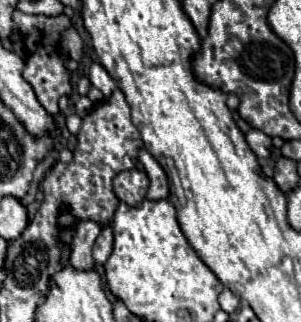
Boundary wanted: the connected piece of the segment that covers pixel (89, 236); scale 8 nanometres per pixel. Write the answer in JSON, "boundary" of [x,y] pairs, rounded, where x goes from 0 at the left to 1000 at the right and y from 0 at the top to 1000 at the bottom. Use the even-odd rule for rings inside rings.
{"boundary":[[[272,683],[252,708],[252,733],[239,752],[239,826],[259,839],[299,839],[312,820],[306,801],[306,764],[319,733],[332,727],[332,702],[326,689],[299,689],[299,683]]]}

